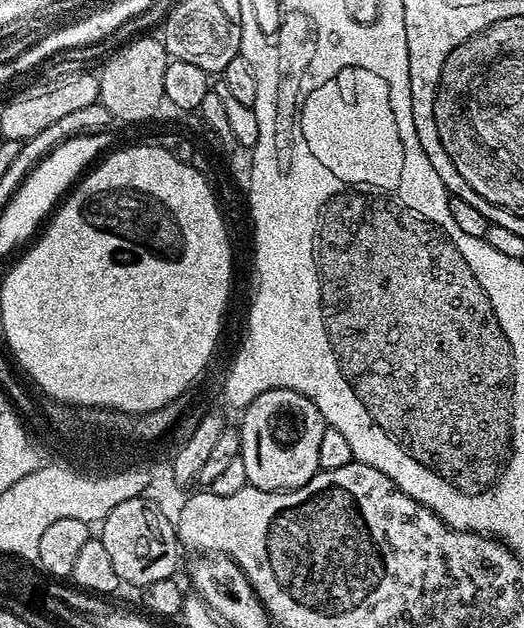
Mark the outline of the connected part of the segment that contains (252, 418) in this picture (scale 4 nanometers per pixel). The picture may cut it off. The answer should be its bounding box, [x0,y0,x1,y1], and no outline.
[237,388,325,490]

